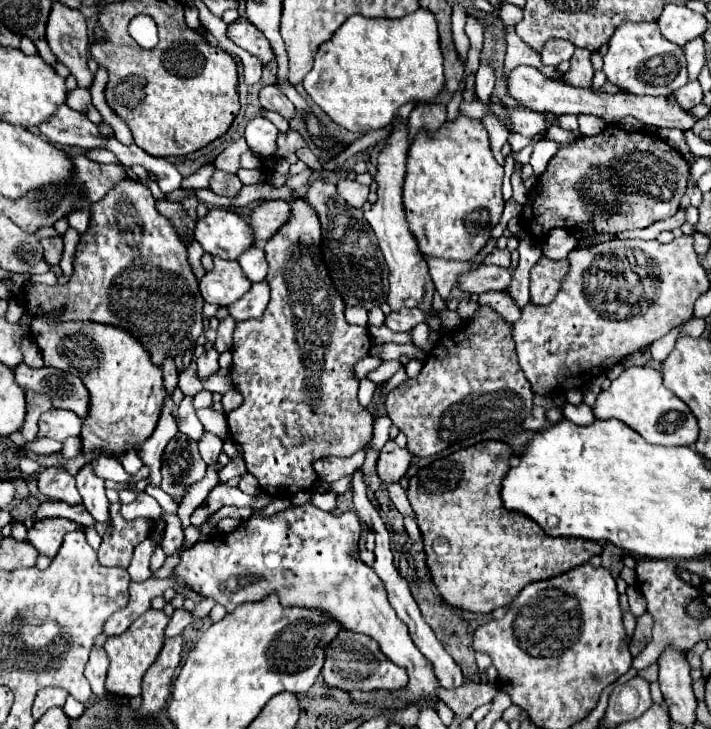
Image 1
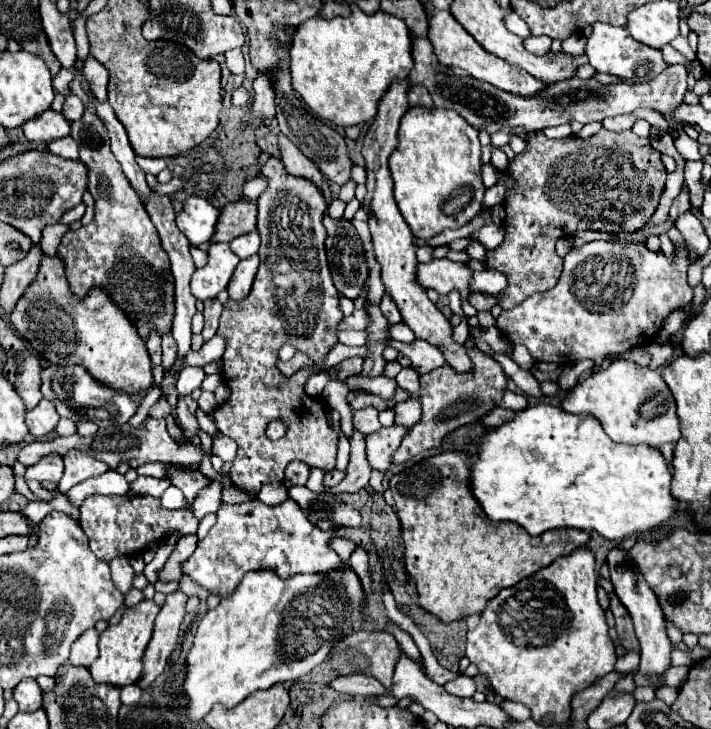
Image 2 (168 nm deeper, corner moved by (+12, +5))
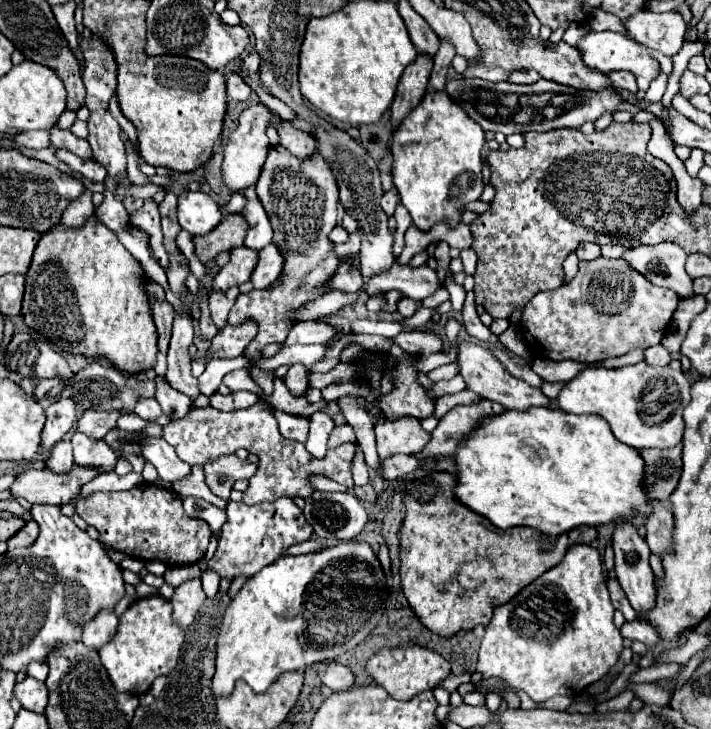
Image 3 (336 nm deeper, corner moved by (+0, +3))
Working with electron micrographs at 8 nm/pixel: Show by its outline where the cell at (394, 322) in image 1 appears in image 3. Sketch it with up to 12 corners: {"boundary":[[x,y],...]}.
{"boundary":[[412,298],[398,302],[398,314],[410,318],[418,310],[418,302]]}

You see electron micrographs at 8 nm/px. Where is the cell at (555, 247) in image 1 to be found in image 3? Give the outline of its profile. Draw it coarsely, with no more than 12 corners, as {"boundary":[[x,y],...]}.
{"boundary":[[570,254],[564,260],[564,284],[576,276],[578,258]]}

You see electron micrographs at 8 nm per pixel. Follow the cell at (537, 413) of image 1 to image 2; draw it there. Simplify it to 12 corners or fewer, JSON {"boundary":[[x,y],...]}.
{"boundary":[[492,410],[482,422],[488,428],[512,420],[516,410]]}

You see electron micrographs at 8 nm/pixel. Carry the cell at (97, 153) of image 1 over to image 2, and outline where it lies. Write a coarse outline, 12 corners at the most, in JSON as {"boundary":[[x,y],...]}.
{"boundary":[[70,136],[50,142],[48,150],[70,160],[80,158]]}

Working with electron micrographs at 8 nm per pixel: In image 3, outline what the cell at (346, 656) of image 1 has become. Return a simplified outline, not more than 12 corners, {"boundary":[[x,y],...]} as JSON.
{"boundary":[[414,644],[384,648],[366,670],[396,700],[450,676],[440,654]]}

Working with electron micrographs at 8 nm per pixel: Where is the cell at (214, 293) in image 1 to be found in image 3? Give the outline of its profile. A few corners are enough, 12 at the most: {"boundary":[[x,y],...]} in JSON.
{"boundary":[[238,246],[214,278],[212,290],[250,280],[258,252]]}

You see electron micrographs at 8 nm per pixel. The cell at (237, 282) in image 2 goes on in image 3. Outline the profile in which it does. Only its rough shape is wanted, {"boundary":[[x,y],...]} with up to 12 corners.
{"boundary":[[276,244],[260,250],[252,274],[254,288],[266,288],[278,280],[284,256]]}

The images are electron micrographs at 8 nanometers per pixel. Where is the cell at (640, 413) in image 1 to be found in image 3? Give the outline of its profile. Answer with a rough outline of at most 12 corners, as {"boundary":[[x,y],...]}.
{"boundary":[[670,366],[586,368],[558,404],[630,448],[682,442],[690,390]]}

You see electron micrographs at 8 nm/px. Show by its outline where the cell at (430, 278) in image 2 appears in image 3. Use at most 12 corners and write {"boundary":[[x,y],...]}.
{"boundary":[[394,262],[388,272],[372,276],[368,296],[400,290],[424,300],[438,288],[432,268]]}

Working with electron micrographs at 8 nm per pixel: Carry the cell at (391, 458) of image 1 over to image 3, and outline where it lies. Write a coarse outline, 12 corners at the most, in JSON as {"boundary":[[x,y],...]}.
{"boundary":[[418,418],[376,422],[378,456],[416,454],[430,440]]}

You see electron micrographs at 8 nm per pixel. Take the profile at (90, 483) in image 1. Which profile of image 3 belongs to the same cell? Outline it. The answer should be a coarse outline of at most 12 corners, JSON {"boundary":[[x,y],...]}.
{"boundary":[[74,432],[74,462],[114,470],[116,454],[104,440]]}

